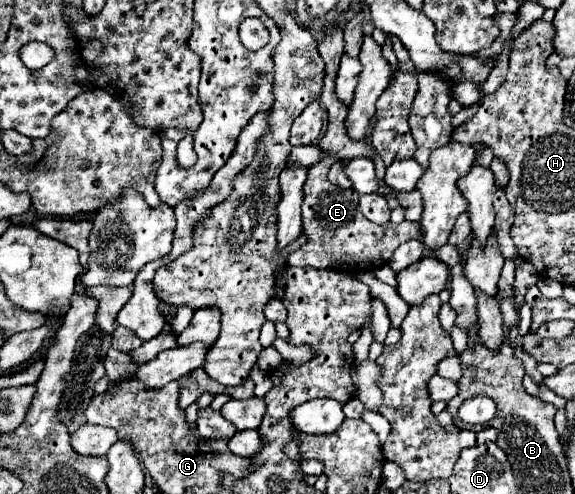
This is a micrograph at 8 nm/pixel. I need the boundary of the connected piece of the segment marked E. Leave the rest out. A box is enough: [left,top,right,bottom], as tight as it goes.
[288,28,420,274]

